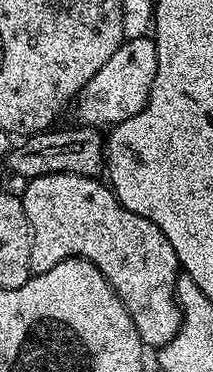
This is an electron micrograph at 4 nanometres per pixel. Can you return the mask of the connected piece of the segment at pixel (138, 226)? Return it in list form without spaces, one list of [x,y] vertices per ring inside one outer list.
[[[48,172],[28,181],[24,186],[25,192],[20,193],[21,205],[27,214],[31,238],[31,258],[29,259],[30,273],[46,272],[69,256],[81,256],[91,261],[107,278],[107,282],[115,290],[119,302],[131,314],[131,322],[135,322],[135,330],[139,330],[142,344],[150,349],[159,350],[167,342],[175,338],[181,329],[181,307],[177,305],[177,278],[179,265],[175,258],[175,250],[171,250],[171,242],[147,218],[127,210],[119,202],[108,183],[102,182],[97,176],[80,176],[70,172]]]

